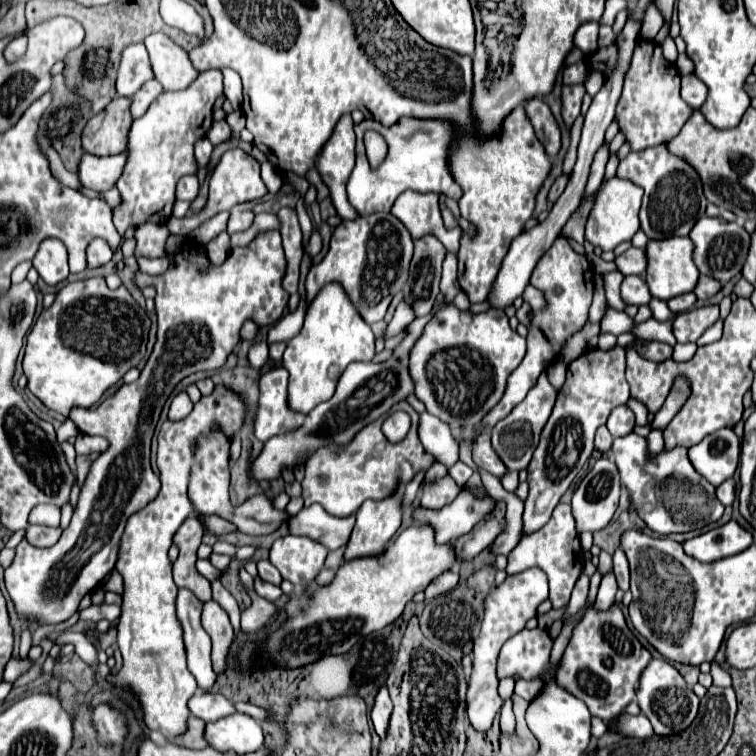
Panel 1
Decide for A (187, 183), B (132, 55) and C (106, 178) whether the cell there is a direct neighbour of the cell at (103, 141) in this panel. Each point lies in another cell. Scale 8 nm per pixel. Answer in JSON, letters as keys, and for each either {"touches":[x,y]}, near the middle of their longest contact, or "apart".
{"A":"apart","B":{"touches":[124,96]},"C":{"touches":[104,155]}}

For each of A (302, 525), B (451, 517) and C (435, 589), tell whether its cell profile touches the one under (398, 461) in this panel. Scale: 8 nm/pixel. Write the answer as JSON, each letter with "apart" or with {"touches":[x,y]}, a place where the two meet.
{"A":{"touches":[328,512]},"B":"apart","C":"apart"}

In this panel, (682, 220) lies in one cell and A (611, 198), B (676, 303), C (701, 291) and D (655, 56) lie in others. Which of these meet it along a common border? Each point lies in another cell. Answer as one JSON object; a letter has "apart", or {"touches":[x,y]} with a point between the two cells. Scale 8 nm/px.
{"A":{"touches":[641,198]},"B":"apart","C":"apart","D":{"touches":[648,147]}}

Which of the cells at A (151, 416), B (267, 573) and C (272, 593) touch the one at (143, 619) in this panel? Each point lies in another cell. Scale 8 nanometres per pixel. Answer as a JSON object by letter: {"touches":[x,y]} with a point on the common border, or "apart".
{"A":{"touches":[132,514]},"B":"apart","C":"apart"}

